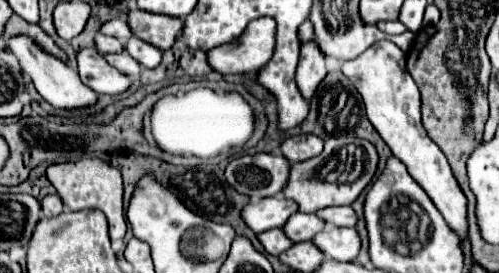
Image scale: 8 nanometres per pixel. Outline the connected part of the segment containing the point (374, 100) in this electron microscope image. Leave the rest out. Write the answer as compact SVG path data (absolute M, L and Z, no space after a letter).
M389 40L375 42L371 48L367 48L361 56L355 60L349 60L341 66L341 72L351 78L353 86L361 94L367 118L379 132L379 136L385 140L385 144L391 148L393 156L397 156L409 170L411 178L427 190L427 196L437 206L449 228L461 238L461 250L465 250L465 242L469 236L469 224L467 224L467 198L461 192L445 154L439 150L439 146L427 136L423 124L421 124L421 100L419 90L413 78L409 76L405 68L405 54Z

